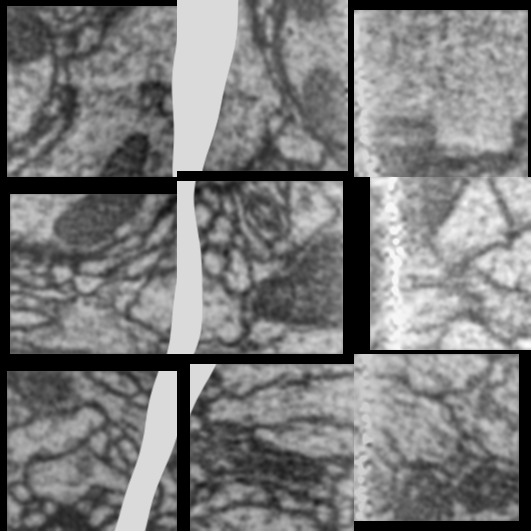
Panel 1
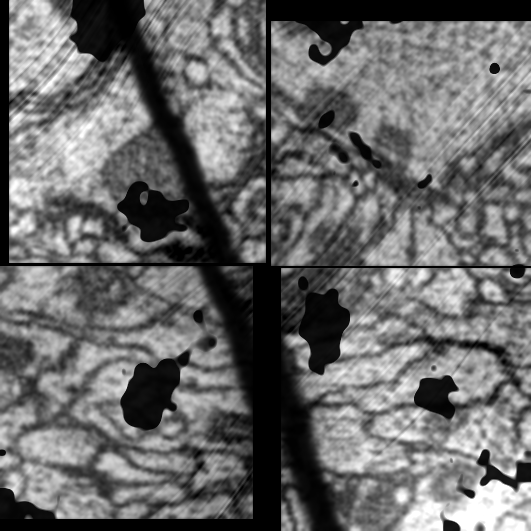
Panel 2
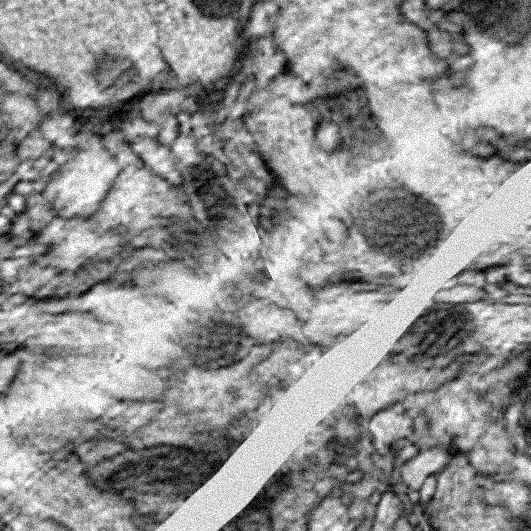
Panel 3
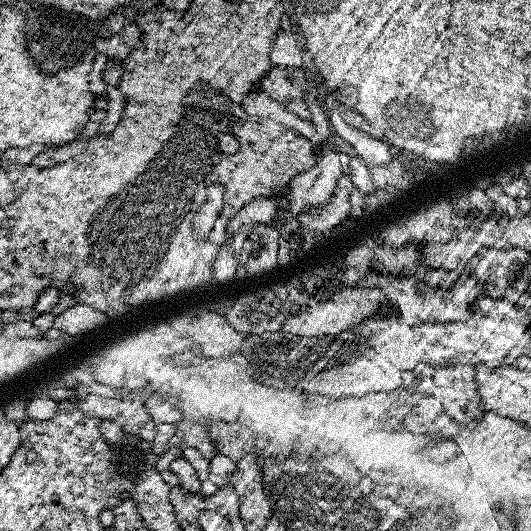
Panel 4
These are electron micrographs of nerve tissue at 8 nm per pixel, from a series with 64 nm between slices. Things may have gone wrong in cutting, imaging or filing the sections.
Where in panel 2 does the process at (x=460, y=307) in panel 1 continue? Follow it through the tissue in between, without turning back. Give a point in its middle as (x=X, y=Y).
(x=389, y=333)

